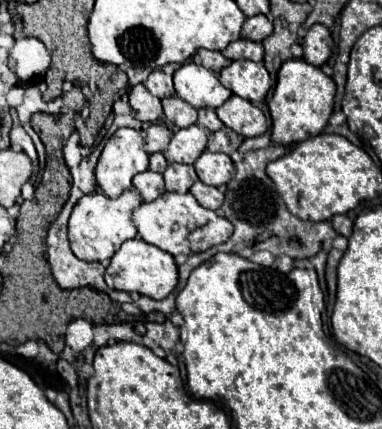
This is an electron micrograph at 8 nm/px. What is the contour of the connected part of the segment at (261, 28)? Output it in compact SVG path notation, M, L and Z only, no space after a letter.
M256 14L256 16L246 18L246 22L242 26L242 38L246 38L246 40L262 42L270 34L272 34L272 22L264 14Z

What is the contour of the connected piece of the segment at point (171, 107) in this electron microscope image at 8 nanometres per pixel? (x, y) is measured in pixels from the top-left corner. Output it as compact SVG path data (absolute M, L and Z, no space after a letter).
M170 96L170 98L164 98L162 100L162 106L164 106L164 124L176 132L180 128L188 128L196 122L198 118L198 112L194 106L190 106L188 102L184 102L182 98L178 96Z

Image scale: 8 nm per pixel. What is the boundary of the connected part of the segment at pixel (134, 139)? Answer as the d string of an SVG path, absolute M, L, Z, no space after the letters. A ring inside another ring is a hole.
M118 128L100 154L96 180L108 198L118 198L124 190L132 188L132 178L148 170L148 166L143 135L132 128Z

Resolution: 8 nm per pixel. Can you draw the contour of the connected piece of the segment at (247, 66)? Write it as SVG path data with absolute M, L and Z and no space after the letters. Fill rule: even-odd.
M236 60L226 66L220 72L220 82L232 94L250 102L264 100L274 83L264 64L256 64L252 60Z

